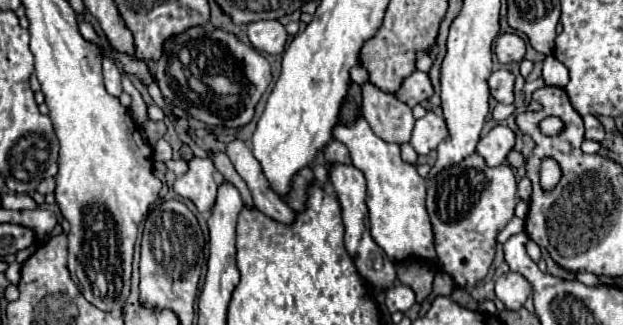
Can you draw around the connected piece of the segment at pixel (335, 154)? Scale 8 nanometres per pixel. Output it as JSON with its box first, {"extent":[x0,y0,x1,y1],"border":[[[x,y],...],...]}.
{"extent":[324,139,352,165],"border":[[[332,139],[328,145],[326,145],[326,149],[324,149],[324,157],[326,157],[326,163],[328,165],[350,165],[352,161],[350,161],[350,155],[348,155],[348,149],[340,143],[340,141],[336,141],[336,139]]]}

